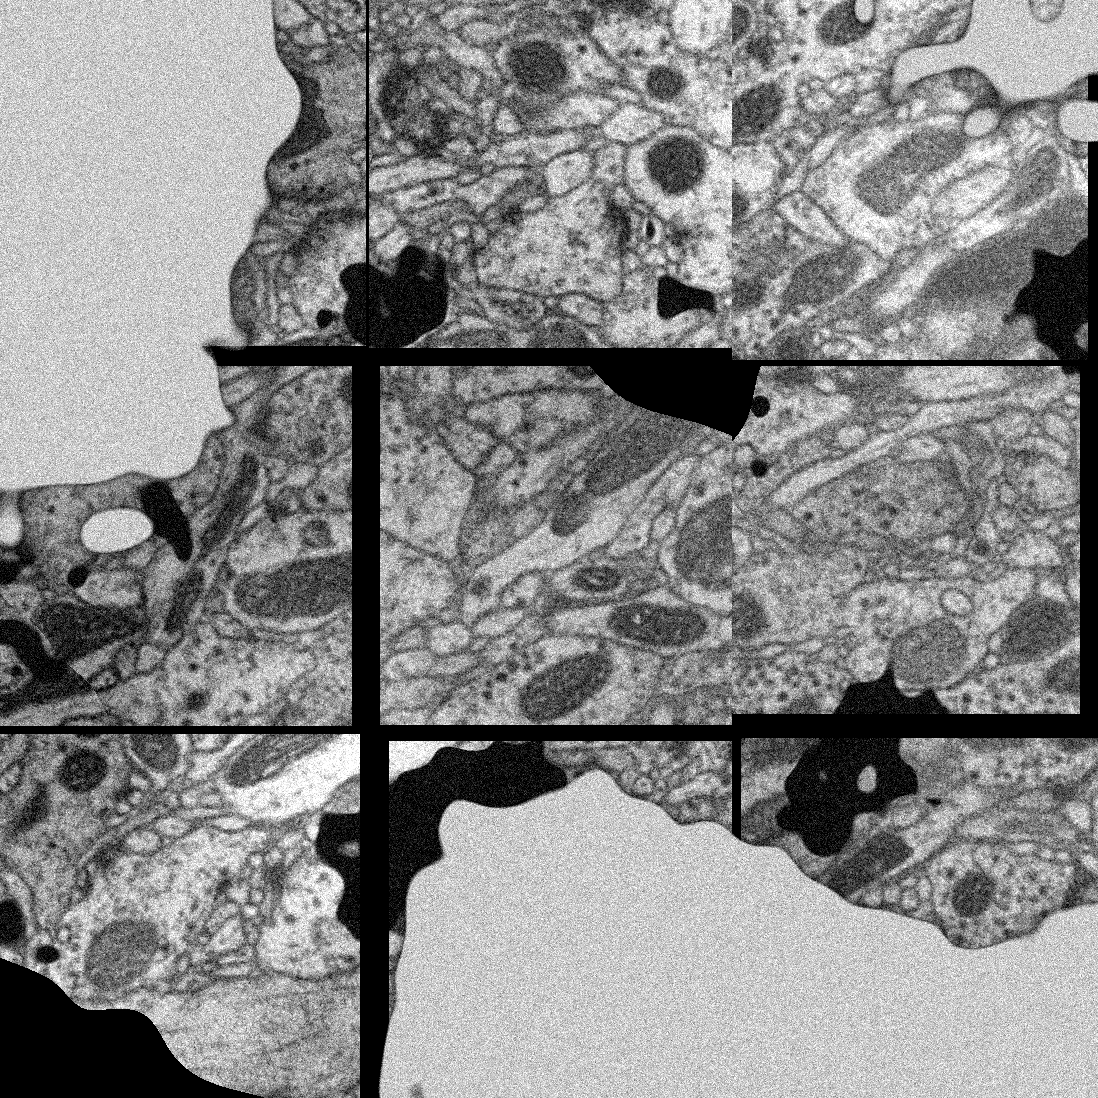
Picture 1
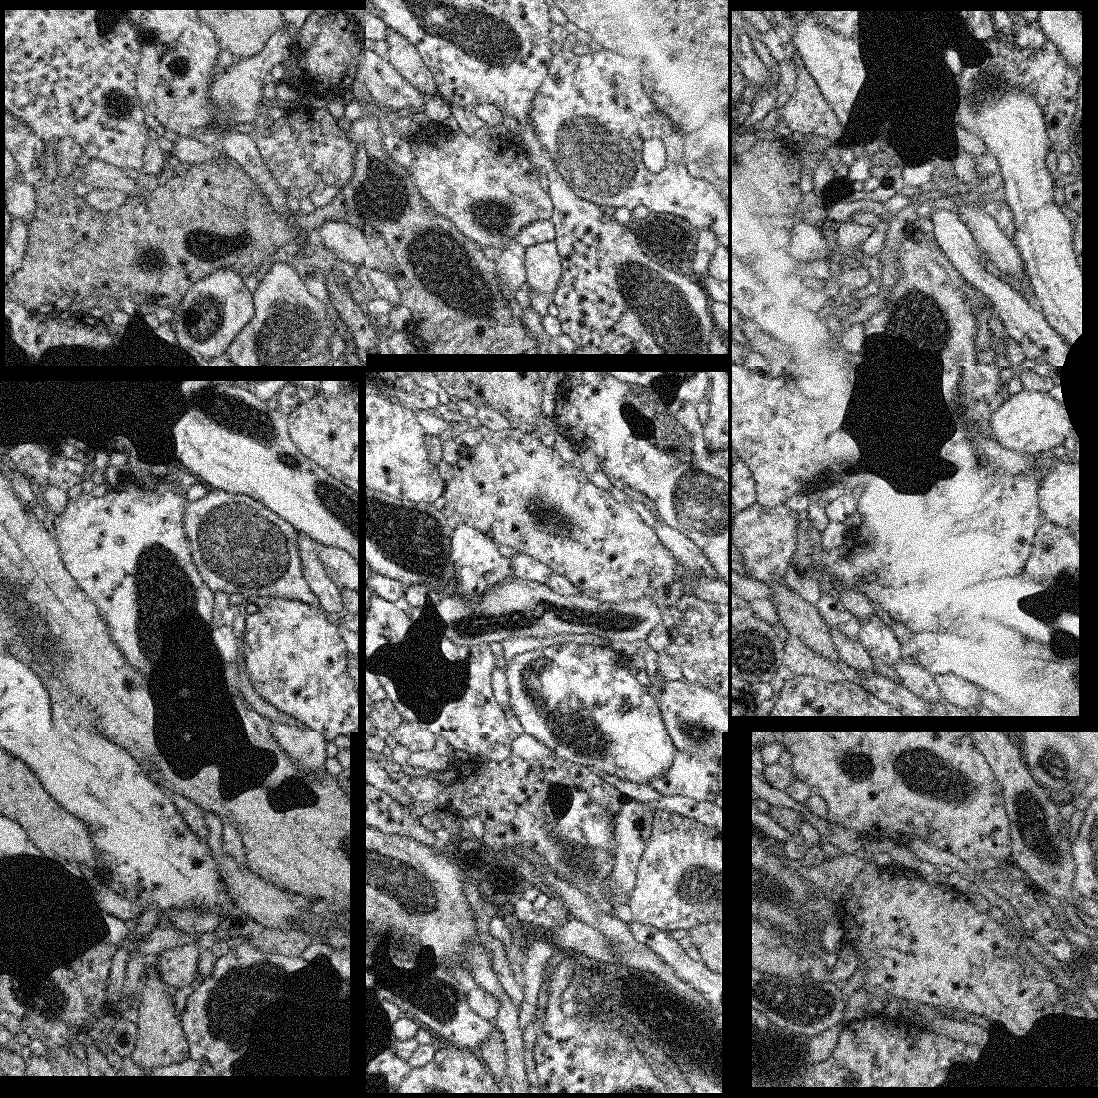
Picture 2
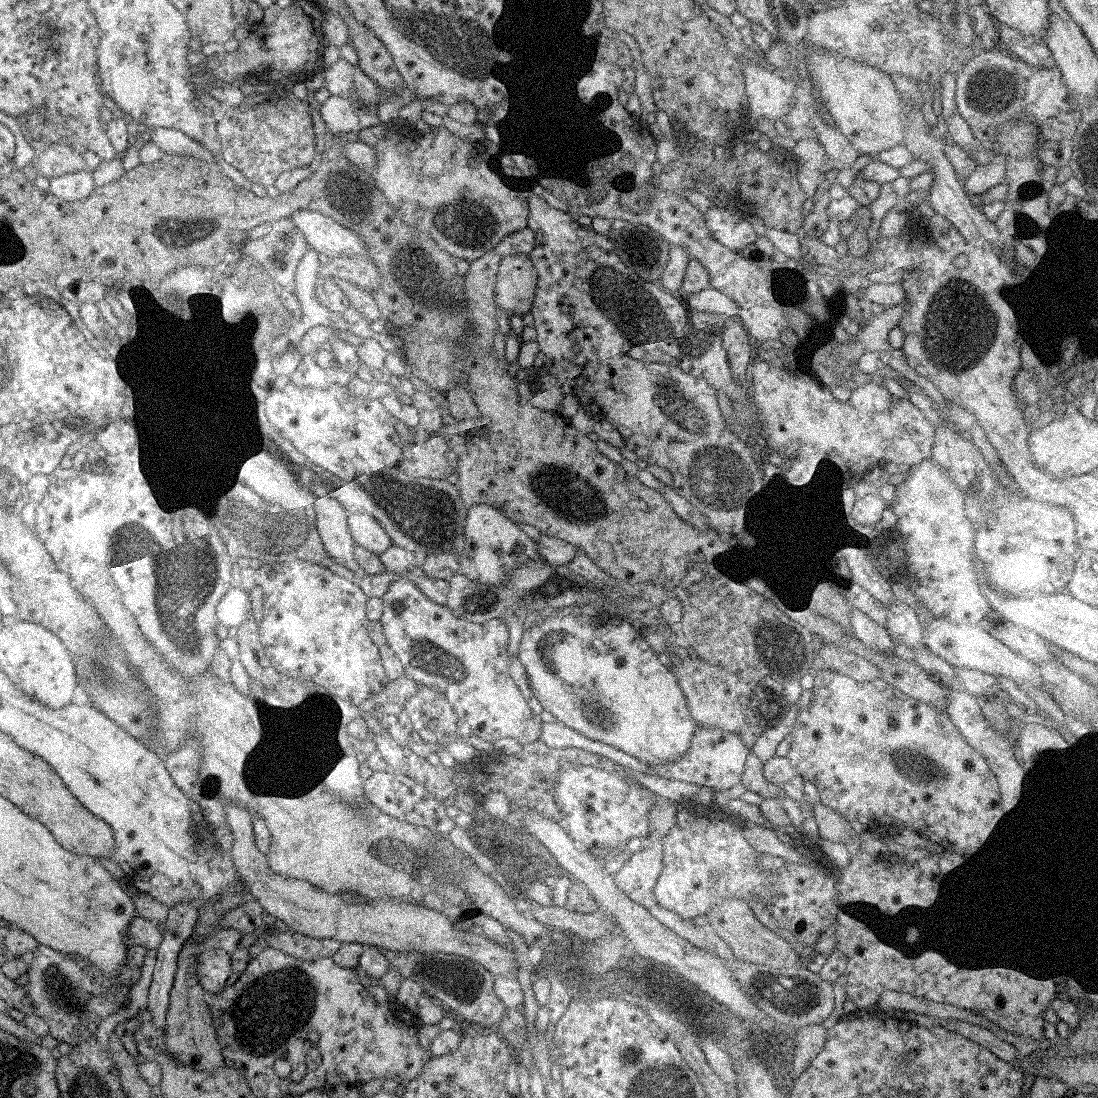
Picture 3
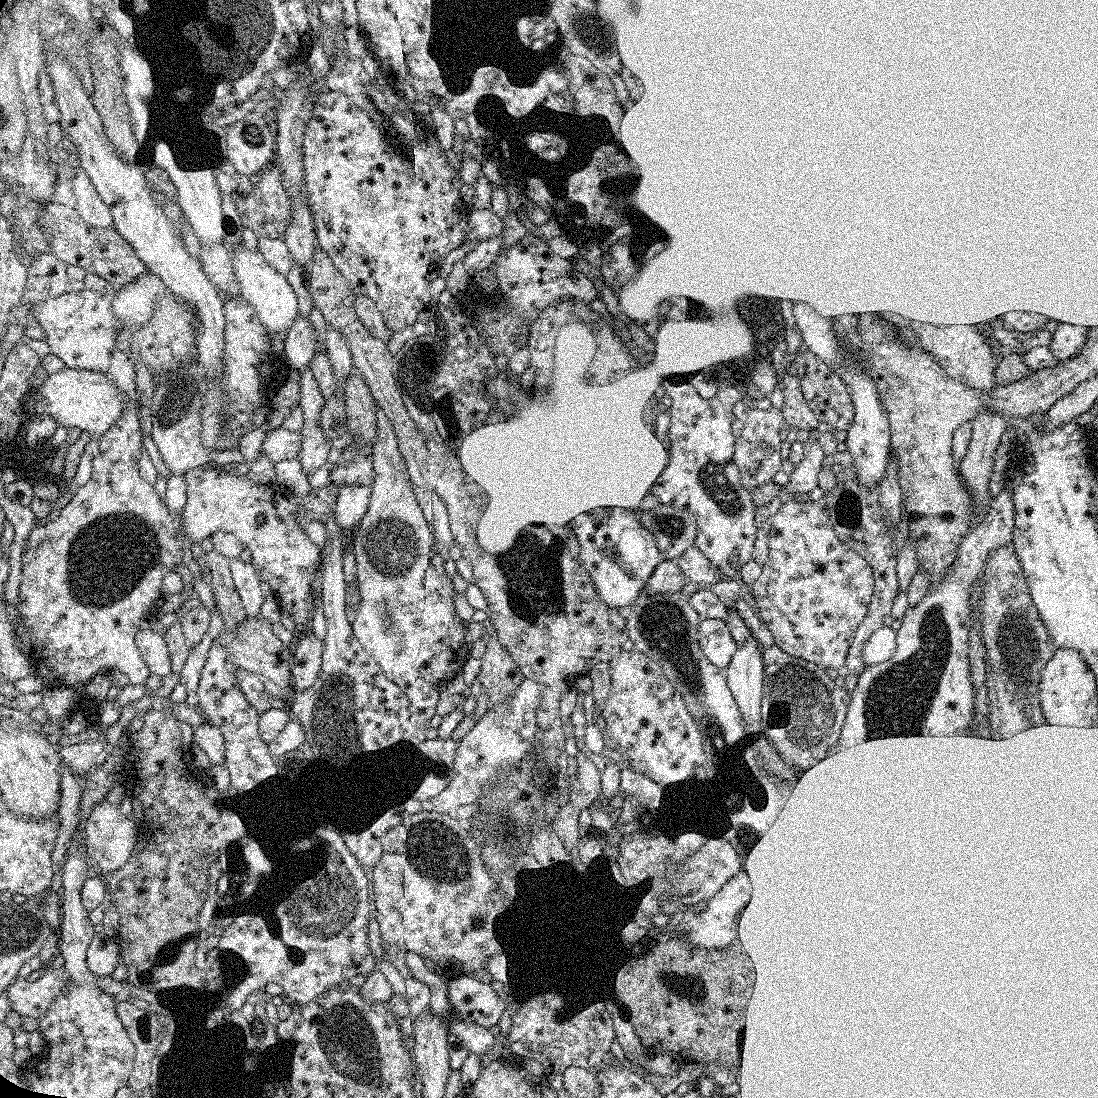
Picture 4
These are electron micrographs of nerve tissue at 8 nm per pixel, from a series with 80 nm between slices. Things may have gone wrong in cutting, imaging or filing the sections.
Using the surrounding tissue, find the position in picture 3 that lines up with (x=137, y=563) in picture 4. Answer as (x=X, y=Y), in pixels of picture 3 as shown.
(x=928, y=338)

